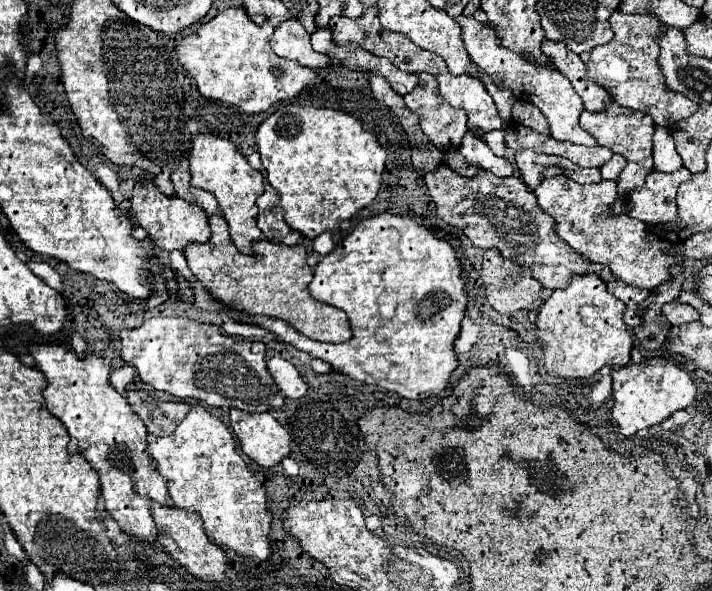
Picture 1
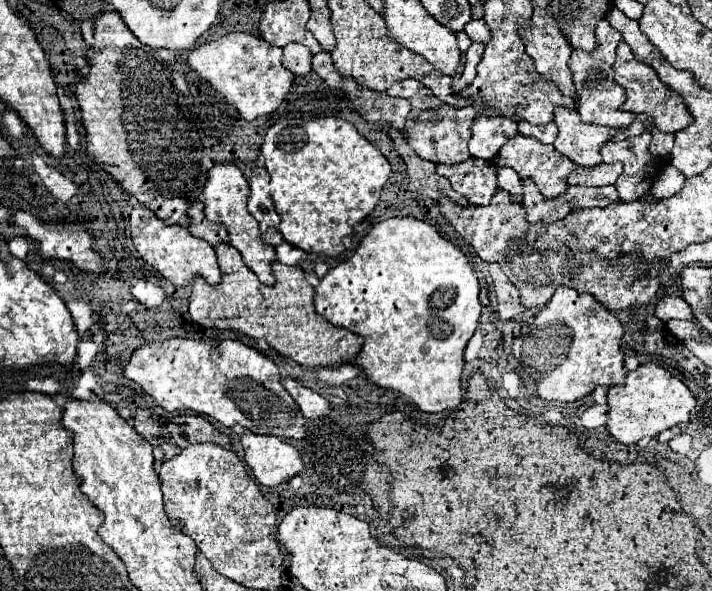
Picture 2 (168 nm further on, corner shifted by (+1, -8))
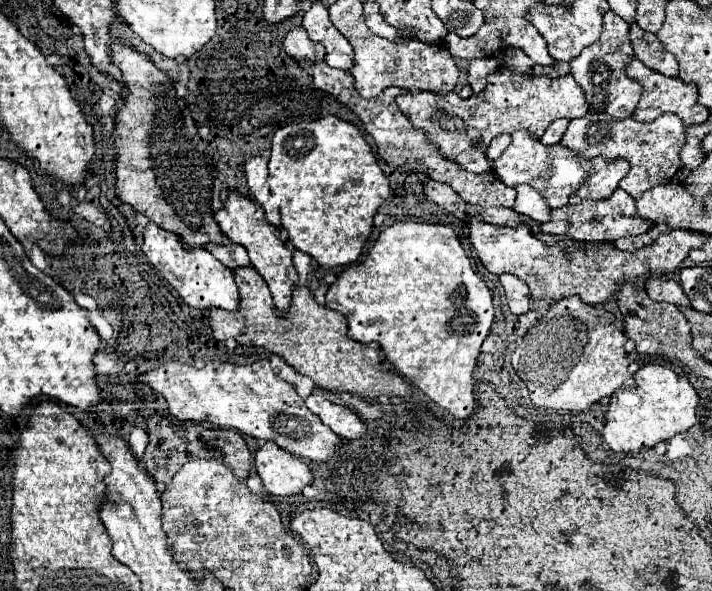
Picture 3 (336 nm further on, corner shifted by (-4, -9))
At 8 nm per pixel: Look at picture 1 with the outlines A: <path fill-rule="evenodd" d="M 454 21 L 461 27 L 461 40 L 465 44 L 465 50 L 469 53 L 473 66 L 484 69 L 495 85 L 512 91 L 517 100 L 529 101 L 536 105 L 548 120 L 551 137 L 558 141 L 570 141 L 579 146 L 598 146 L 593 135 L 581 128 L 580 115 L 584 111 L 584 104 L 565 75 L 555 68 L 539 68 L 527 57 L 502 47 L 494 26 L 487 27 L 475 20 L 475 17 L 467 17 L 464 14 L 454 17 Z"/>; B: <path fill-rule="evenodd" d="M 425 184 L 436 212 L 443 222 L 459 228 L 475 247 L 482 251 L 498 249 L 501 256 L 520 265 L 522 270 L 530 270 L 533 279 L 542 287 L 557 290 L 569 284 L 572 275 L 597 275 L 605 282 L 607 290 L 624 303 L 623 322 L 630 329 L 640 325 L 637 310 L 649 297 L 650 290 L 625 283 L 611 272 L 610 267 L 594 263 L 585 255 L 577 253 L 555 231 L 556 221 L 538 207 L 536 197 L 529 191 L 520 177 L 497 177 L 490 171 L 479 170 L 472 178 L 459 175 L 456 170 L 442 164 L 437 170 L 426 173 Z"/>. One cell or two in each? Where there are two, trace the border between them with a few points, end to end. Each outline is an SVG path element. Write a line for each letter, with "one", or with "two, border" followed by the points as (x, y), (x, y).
A: one
B: one

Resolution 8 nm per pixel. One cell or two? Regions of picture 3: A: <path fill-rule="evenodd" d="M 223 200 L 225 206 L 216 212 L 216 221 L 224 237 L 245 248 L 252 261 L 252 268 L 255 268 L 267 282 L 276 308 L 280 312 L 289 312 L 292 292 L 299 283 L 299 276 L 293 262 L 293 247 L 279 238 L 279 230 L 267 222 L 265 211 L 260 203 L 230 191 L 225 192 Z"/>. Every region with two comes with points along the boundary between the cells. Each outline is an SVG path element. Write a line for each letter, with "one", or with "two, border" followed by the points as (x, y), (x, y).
A: one

